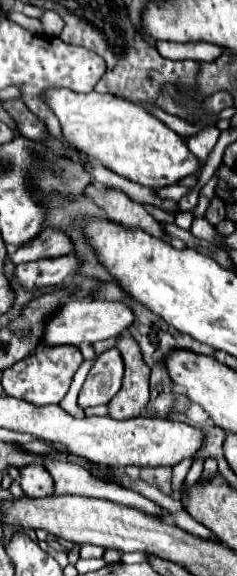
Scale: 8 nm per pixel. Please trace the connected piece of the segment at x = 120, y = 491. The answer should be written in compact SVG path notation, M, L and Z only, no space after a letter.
M46 460L44 466L50 476L54 478L54 494L80 494L80 496L92 496L92 498L106 498L120 502L124 506L134 506L140 508L146 514L168 514L168 510L156 506L142 494L136 494L132 490L126 490L118 484L112 482L100 482L92 474L86 472L86 468L70 464L70 462L60 462L60 460Z

